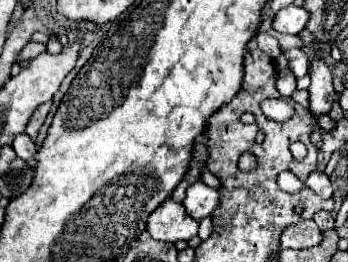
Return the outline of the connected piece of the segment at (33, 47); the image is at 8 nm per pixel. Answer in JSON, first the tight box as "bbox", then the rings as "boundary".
{"bbox":[17,42,46,62],"boundary":[[[30,42],[23,48],[23,50],[20,52],[17,62],[25,61],[25,60],[32,60],[37,55],[41,54],[42,52],[46,51],[46,45],[40,42]]]}

